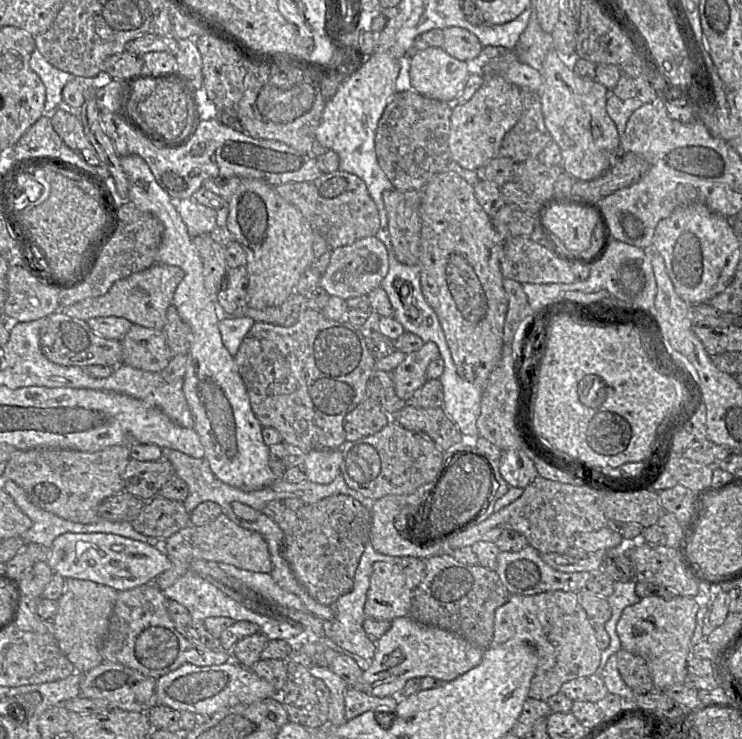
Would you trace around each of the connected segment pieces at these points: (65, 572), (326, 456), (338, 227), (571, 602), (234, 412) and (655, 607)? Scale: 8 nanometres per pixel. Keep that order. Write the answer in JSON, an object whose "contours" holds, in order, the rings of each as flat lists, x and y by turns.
{"contours":[[[64,533,49,548,48,565,63,578,88,580,106,585,117,591,126,591,152,583,160,574,172,568,172,562,161,547,108,533]],[[312,450,306,454,302,469,306,480,317,484,329,484,340,473,342,452,336,450]],[[338,169,323,173,312,181,281,184,274,186,274,189,300,211,314,232,325,239,329,250,350,245,365,237,375,236,379,229,377,207,365,182,355,174]],[[556,590,527,596,510,595,509,600,495,611,491,645,500,645,511,639,527,641,537,650,539,664,529,689,529,698,532,699,547,701,560,692,564,683,590,676,597,671,600,665,602,650,597,643,595,626,579,604,577,592]],[[138,155,122,156,120,163,129,182,128,201,138,209,154,215,163,224,157,262,183,271,182,280,173,295,172,306,191,330,182,387,194,420,193,429,204,447,204,458,213,474,230,486,243,491,269,486,275,476,269,467,269,447,262,438,263,427,251,409,234,357,222,342,218,324,225,315,217,304,216,296,209,294,204,287,203,264,193,238,188,234,174,201,157,183,147,163]],[[649,596,623,610,616,627,622,649,646,660,654,689,666,690,684,683,700,606,701,598,676,596,665,600,660,596]]]}

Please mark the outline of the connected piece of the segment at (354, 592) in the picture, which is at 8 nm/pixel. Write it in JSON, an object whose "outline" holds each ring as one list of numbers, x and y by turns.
{"outline":[[368,543,356,569,352,590,349,593,339,597,331,605,334,611,334,618,332,620,324,620,323,622,325,637,331,639,345,651,353,654,354,656,360,657,361,659,371,660,374,657,376,644,367,636,362,626,362,623,366,618,364,614,364,604,370,585,370,576,372,573,373,564,379,561,399,564,401,559,402,557,381,554]]}

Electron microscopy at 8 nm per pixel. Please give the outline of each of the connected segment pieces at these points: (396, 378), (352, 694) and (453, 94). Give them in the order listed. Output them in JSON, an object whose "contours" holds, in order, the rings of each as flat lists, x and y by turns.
{"contours":[[[425,342,416,352,405,356,392,371,392,380,397,396,404,402,426,382,426,369,431,361,440,357,439,349,433,342]],[[349,687,345,693,345,717,350,720,369,710,393,714,398,701,397,696,376,697]],[[428,46,407,60,397,78,397,90,413,89,419,94,442,102,453,104,463,91,470,74,477,63,467,63,450,56,443,47]]]}

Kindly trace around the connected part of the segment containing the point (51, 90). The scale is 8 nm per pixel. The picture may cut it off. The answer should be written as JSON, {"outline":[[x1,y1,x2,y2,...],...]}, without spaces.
{"outline":[[36,49,31,55,29,66,45,86,45,114,51,114,58,107,64,106,62,90,75,76,52,66]]}

